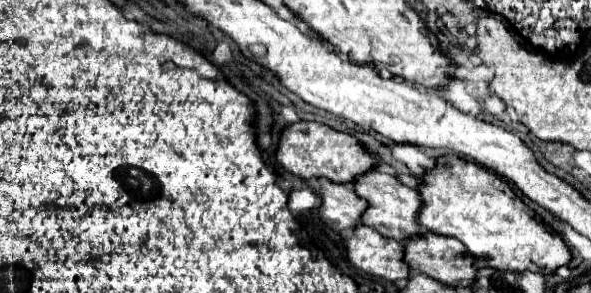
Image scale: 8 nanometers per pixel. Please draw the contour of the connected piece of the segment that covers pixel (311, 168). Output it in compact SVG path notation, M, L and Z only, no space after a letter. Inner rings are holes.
M297 121L293 125L287 125L279 137L275 161L285 171L301 179L325 177L331 183L351 183L357 175L373 169L373 165L377 163L377 159L367 155L367 151L361 147L361 143L355 137L315 121Z

